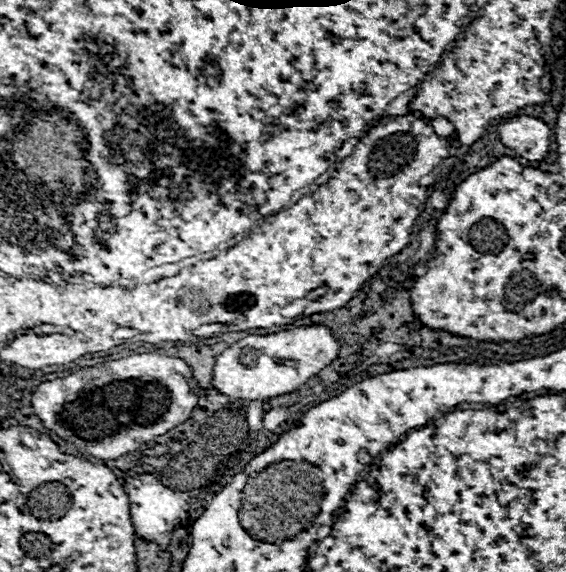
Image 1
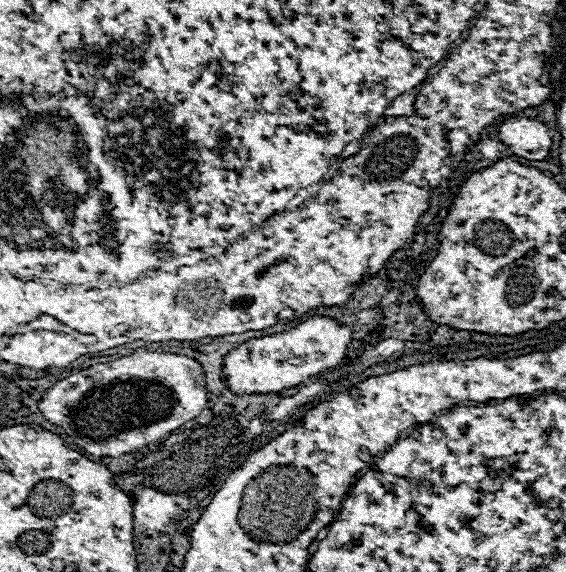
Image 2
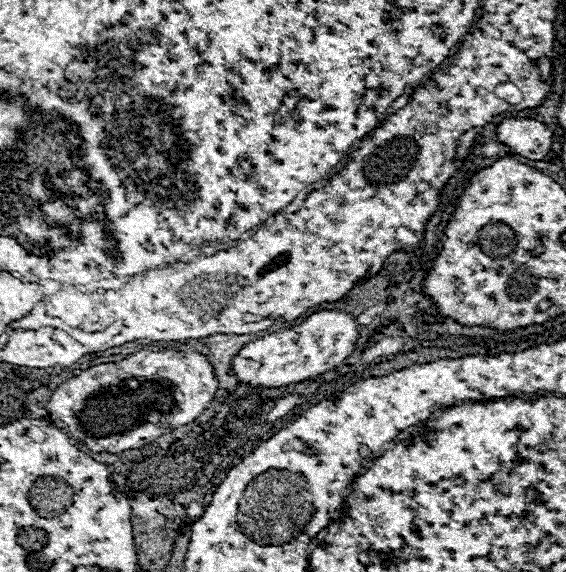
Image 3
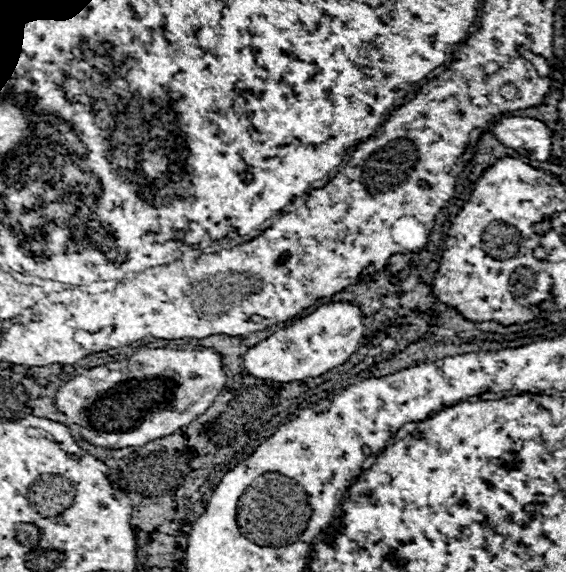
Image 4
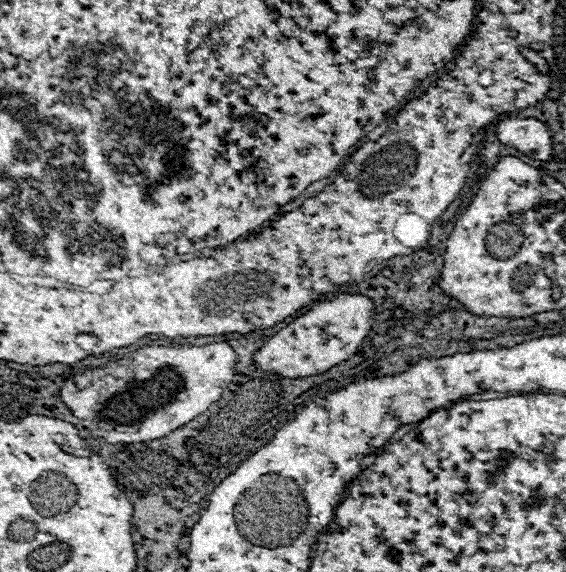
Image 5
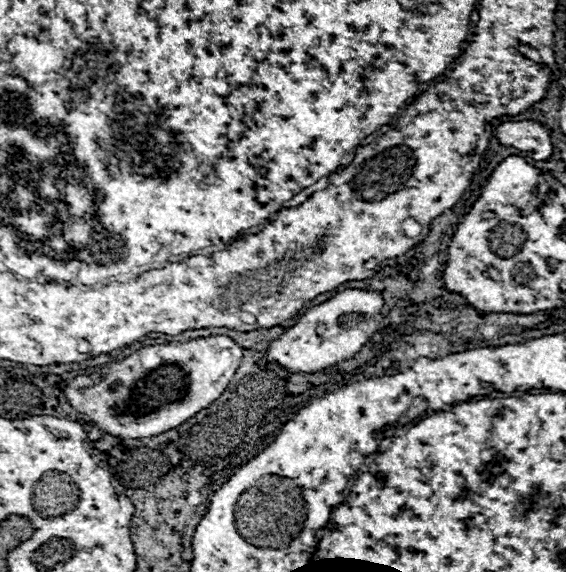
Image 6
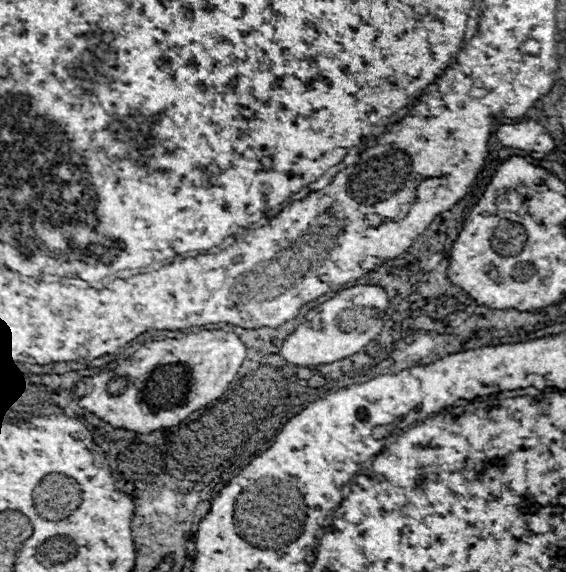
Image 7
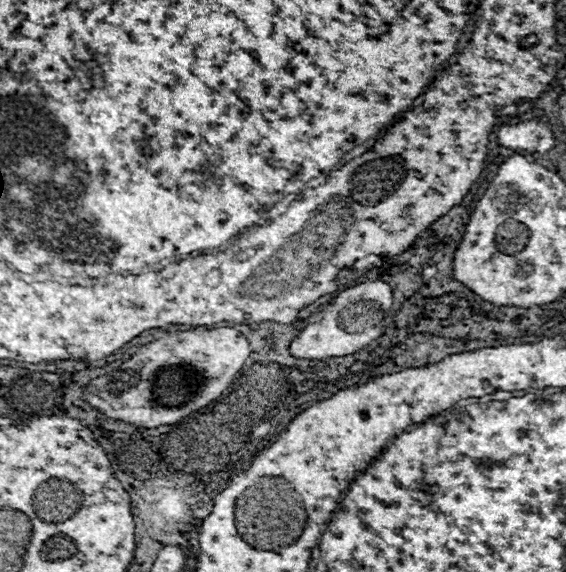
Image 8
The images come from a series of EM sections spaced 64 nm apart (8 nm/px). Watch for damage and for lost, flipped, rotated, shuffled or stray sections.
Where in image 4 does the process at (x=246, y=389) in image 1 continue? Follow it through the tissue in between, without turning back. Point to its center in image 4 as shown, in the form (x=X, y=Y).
(x=314, y=346)

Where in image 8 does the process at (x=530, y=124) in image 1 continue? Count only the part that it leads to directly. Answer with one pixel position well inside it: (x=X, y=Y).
(x=533, y=136)

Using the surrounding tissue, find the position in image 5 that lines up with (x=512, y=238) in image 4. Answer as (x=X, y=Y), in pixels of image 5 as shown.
(x=512, y=238)

